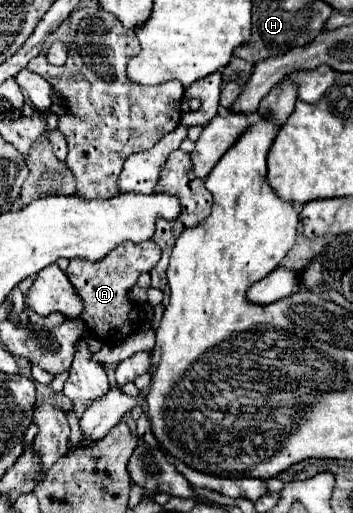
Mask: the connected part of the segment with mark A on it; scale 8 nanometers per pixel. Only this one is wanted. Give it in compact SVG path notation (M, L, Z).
M122 242L114 250L110 250L102 260L84 260L76 258L70 260L70 266L66 270L66 276L78 290L82 302L84 302L84 312L82 320L92 328L104 342L116 342L118 338L128 338L136 326L138 326L138 308L130 302L128 290L134 286L138 276L142 272L150 272L156 262L160 260L160 248L152 242Z

